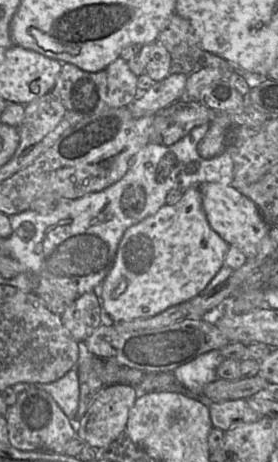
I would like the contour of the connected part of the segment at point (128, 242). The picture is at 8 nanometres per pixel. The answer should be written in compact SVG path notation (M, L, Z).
M198 186L187 188L183 191L181 199L174 205L165 204L155 214L145 218L141 222L130 226L124 232L115 256L114 264L100 286L100 295L103 311L114 323L126 322L135 319L150 318L160 314L168 308L187 302L202 293L212 278L224 265L224 259L229 245L209 225L202 207L201 193Z

